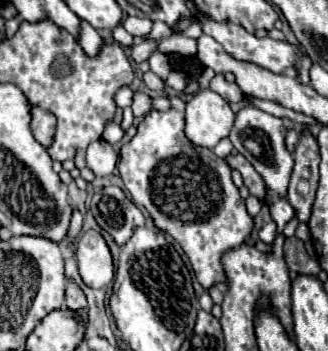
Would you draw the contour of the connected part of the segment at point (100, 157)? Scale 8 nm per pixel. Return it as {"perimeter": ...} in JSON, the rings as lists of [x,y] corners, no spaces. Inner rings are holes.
{"perimeter":[[[95,140],[87,146],[87,166],[95,176],[111,176],[117,164],[117,152],[105,140]]]}

